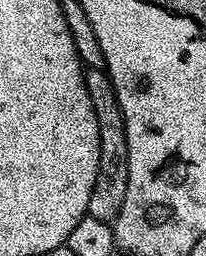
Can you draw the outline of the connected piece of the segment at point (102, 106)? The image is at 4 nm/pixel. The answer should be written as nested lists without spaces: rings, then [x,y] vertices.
[[[88,69],[85,73],[85,88],[89,88],[89,100],[93,100],[93,112],[97,116],[99,129],[97,180],[93,184],[93,196],[89,196],[87,217],[111,224],[121,212],[121,204],[125,204],[125,188],[129,188],[129,144],[125,136],[125,120],[117,92],[106,70]]]

